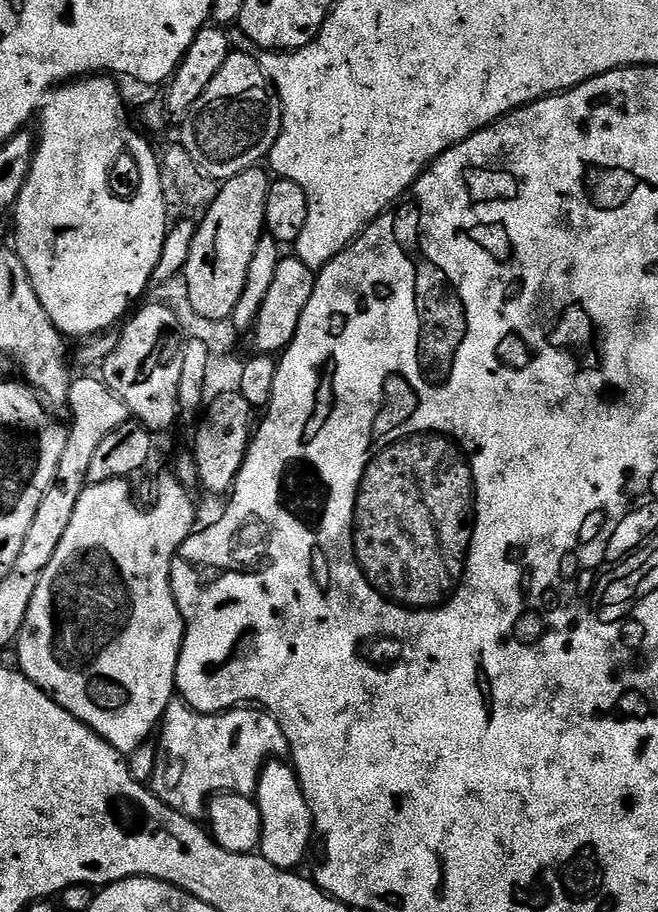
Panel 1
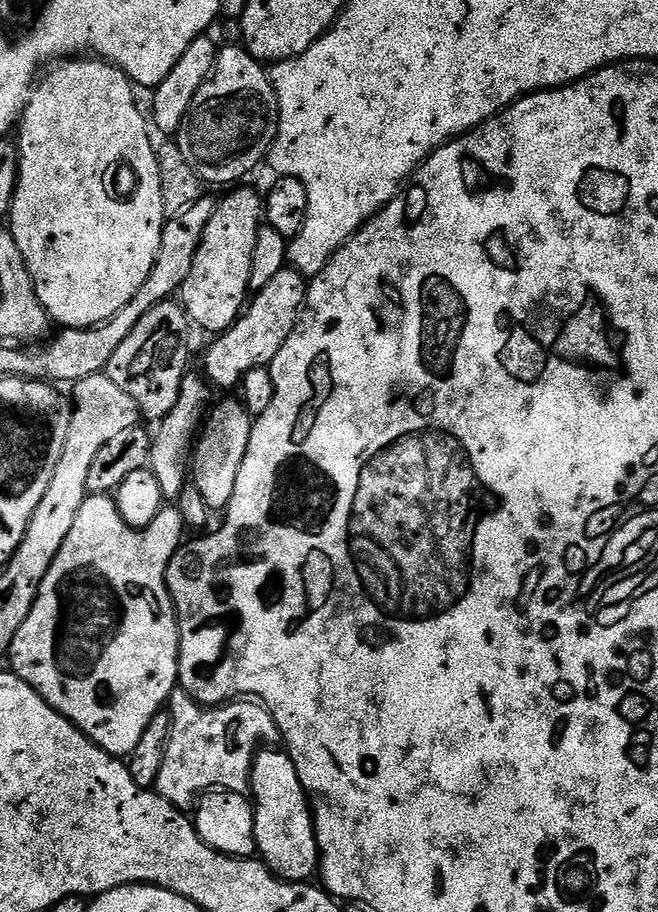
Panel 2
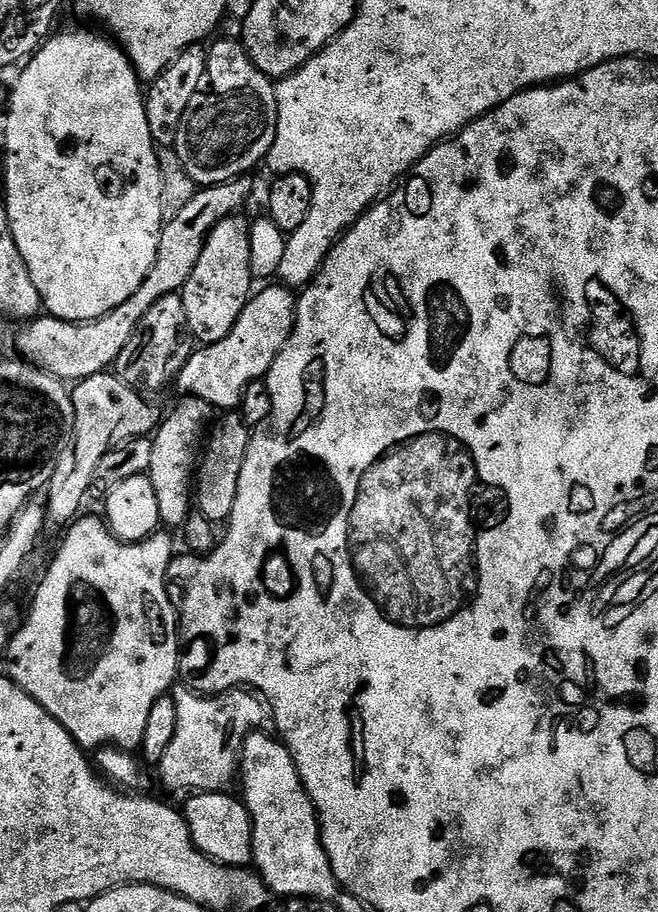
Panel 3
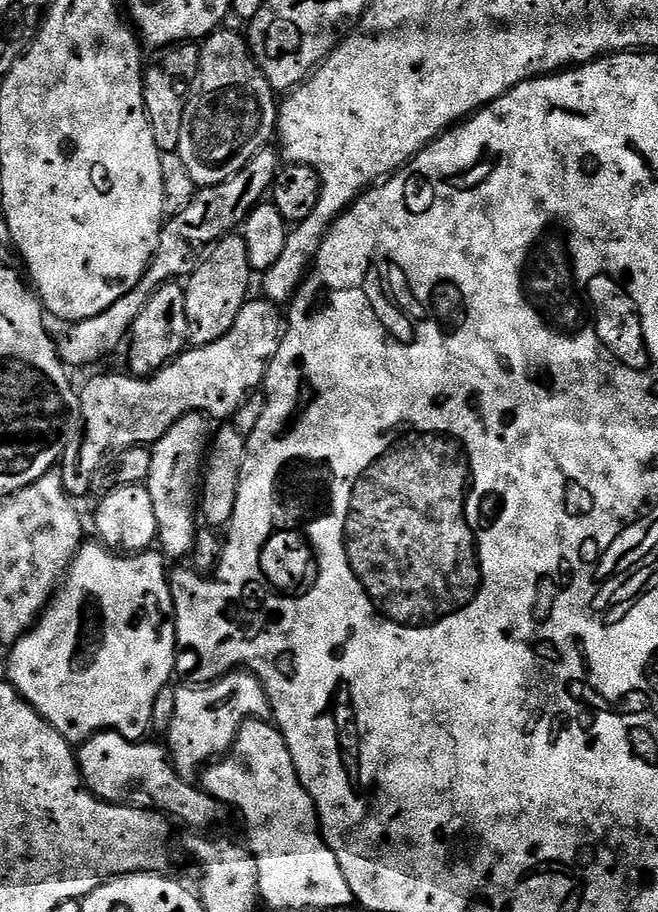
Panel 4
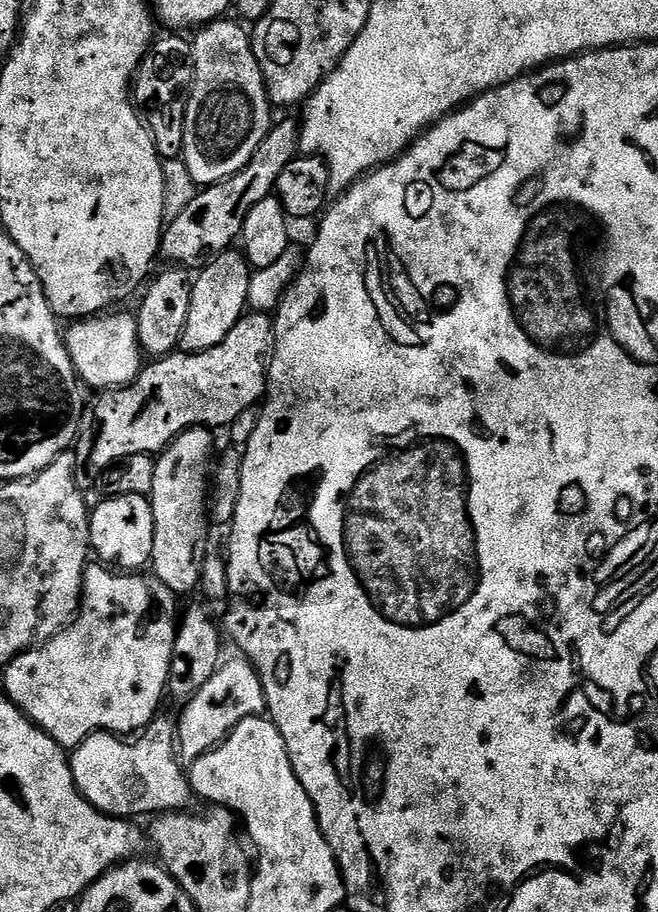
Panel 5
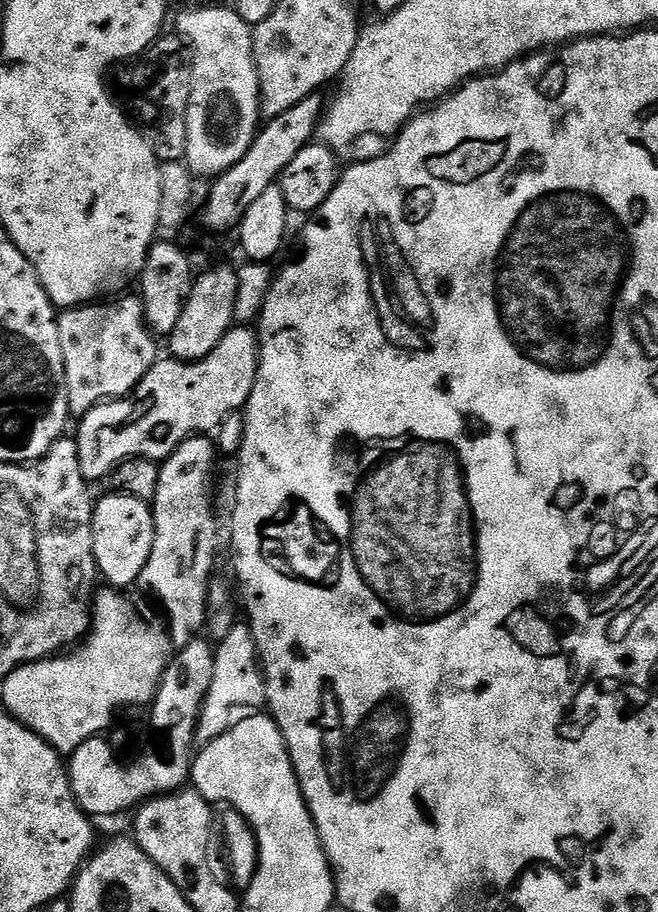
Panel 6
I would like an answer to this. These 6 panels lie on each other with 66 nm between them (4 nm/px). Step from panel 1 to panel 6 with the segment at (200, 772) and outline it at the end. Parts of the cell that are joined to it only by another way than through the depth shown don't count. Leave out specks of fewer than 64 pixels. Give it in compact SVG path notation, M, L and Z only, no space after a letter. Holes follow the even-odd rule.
M235 626L215 645L216 661L214 678L210 682L209 692L201 706L197 719L195 743L203 746L214 742L220 735L226 734L248 716L259 713L265 707L264 674L258 659L256 644L252 640L252 630L247 626Z

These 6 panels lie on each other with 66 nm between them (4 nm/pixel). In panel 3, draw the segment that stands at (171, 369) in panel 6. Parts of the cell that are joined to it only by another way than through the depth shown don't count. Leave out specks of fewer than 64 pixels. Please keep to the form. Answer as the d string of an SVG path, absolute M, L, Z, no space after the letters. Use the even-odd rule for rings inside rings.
M287 286L275 287L264 288L261 292L259 289L249 299L238 322L234 322L234 330L230 330L222 342L205 344L193 351L174 381L174 388L180 394L198 396L216 410L239 409L251 384L267 377L296 324L297 293ZM111 371L99 372L90 378L79 381L71 389L76 422L70 437L70 447L61 456L52 480L47 486L46 508L58 523L67 525L77 519L81 511L80 503L88 492L88 487L96 480L98 462L114 446L139 436L151 437L160 427L162 411L156 404L151 404L145 393L130 387L125 380ZM77 511L77 512L76 512ZM68 520L68 521L67 521Z

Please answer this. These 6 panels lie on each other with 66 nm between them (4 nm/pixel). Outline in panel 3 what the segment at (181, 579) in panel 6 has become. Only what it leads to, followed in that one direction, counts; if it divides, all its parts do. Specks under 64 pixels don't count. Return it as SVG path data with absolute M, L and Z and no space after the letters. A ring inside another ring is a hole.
M184 396L181 401L169 416L167 413L161 419L160 427L151 437L152 453L147 470L147 476L154 484L154 491L158 496L161 525L169 529L179 529L194 511L194 473L198 467L198 453L214 420L212 405L202 398Z

